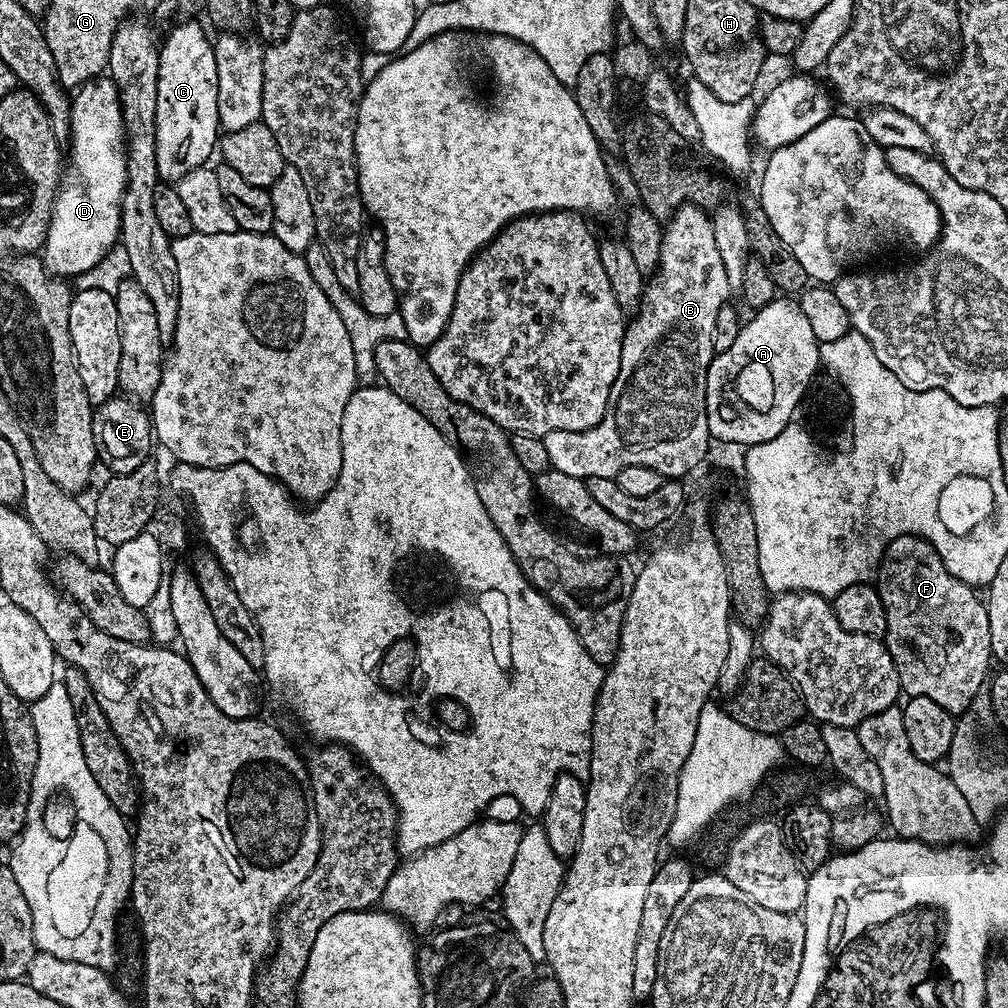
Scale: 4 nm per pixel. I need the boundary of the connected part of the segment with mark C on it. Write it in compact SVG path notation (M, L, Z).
M180 24L172 28L159 45L158 66L158 174L161 181L175 182L190 174L190 170L205 167L218 148L218 133L221 131L218 118L218 70L214 62L214 44L196 24Z

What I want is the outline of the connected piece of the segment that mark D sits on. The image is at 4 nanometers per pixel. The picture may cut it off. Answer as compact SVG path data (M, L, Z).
M101 74L75 89L72 102L72 135L66 148L66 167L62 183L52 207L52 220L43 237L42 259L53 277L75 278L91 267L98 266L105 254L120 239L120 207L126 190L126 141L124 115L120 104L120 91L111 76Z

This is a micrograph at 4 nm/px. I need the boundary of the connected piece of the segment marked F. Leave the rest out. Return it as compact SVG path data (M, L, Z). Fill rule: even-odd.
M899 536L891 540L886 546L884 557L880 559L880 567L876 569L874 586L880 591L882 606L886 606L886 630L884 631L882 639L884 643L888 645L890 658L894 658L894 666L898 670L898 678L900 679L901 693L908 698L913 696L930 698L930 702L938 702L938 706L942 706L942 710L953 714L959 714L959 712L967 713L972 707L972 700L981 692L985 687L986 681L989 679L990 671L988 672L988 667L994 664L992 647L990 646L988 606L982 599L981 593L979 596L979 594L976 593L979 591L977 591L973 585L954 578L954 574L950 574L950 570L946 570L942 558L938 554L938 550L934 550L934 546L930 546L930 542L923 540L920 536Z

